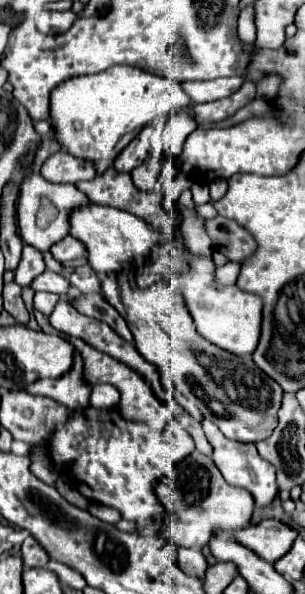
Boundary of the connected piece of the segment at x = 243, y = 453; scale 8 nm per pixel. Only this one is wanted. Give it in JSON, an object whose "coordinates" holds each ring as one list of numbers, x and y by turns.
{"coordinates":[[203,420,203,430,207,434,207,440,209,444,213,446,213,462,215,466,219,468,219,472,223,474,223,478,233,484,233,486,239,486,239,488,245,488,247,492,251,492,253,500,255,500,255,506,267,506,273,502,273,498,277,496,279,492,279,486,277,486,277,480,275,480,275,468,271,462,263,460,259,454,257,454,257,448,255,444,243,444,243,442,235,442,235,440,229,440,223,436,223,432,209,420]]}

